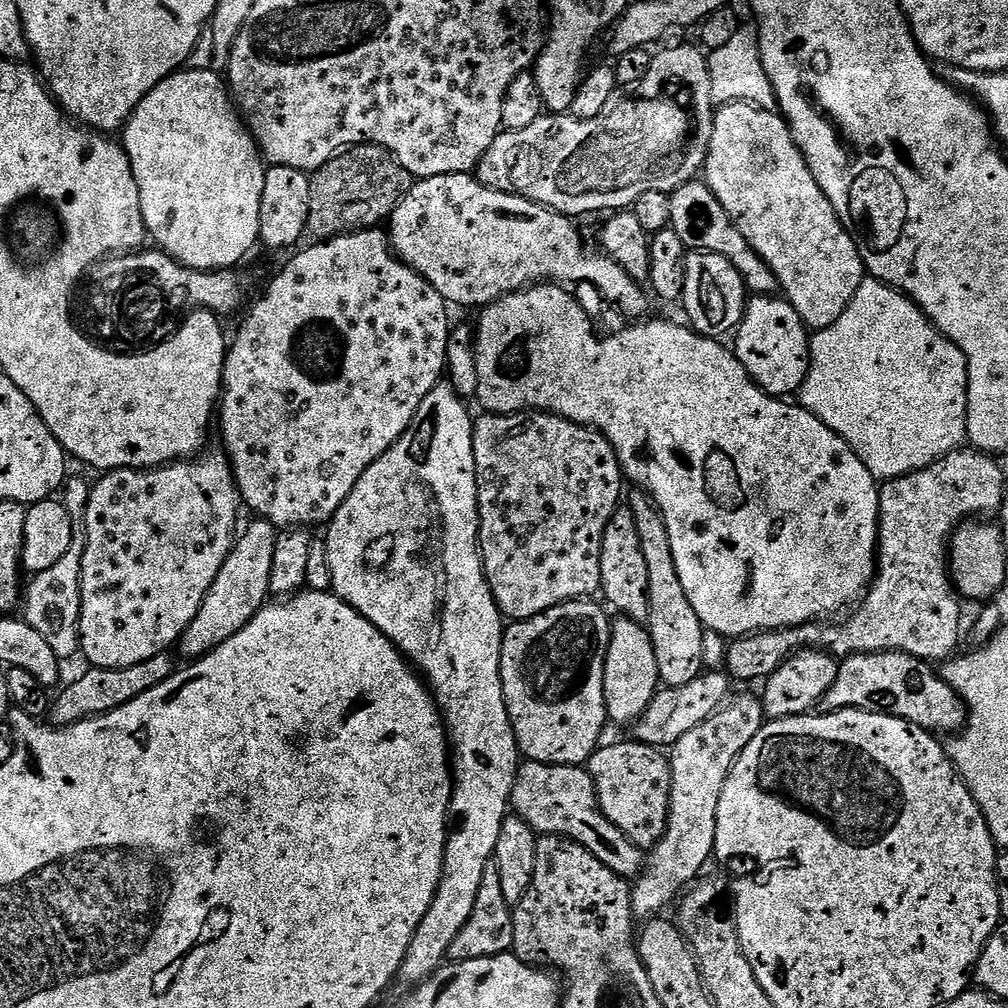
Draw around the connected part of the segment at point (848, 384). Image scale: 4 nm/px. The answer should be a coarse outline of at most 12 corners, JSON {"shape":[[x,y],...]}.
{"shape":[[866,278],[799,403],[877,481],[965,443],[968,360]]}

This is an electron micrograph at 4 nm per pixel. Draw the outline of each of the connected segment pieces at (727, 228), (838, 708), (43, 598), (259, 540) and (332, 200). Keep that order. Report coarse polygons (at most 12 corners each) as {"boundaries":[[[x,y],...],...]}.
{"boundaries":[[[699,179],[670,195],[670,226],[685,249],[722,254],[749,293],[781,291]],[[905,652],[843,657],[824,712],[886,712],[959,733],[960,695]],[[76,476],[62,489],[72,545],[35,573],[24,619],[56,657],[79,653],[80,567],[92,489]],[[278,529],[237,535],[179,638],[195,662],[269,603]],[[377,144],[310,176],[307,235],[383,225],[414,178]]]}

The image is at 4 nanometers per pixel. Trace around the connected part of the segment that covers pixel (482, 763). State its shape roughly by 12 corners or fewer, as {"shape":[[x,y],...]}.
{"shape":[[454,386],[327,525],[331,591],[426,681],[442,878],[399,983],[474,914],[522,763]]}

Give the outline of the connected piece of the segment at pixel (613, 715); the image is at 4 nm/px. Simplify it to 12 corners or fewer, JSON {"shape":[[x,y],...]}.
{"shape":[[613,619],[604,671],[609,721],[631,725],[659,684],[647,627]]}

